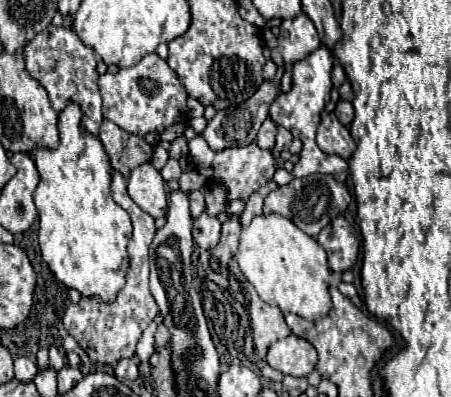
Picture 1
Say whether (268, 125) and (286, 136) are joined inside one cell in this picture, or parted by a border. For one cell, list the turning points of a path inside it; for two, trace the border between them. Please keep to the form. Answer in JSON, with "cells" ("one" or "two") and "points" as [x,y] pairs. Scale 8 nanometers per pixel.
{"cells":"two","points":[[273,150],[276,142],[277,126]]}

